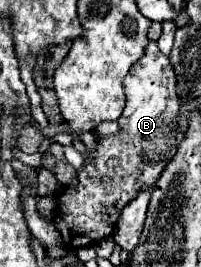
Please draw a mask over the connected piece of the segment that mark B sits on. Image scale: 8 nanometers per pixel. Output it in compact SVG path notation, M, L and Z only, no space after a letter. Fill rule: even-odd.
M156 41L148 43L144 57L140 57L140 61L128 71L128 77L124 77L124 91L126 107L118 119L122 127L120 133L106 137L94 133L98 141L98 149L92 153L94 163L86 159L84 171L78 173L78 185L66 187L64 195L58 197L54 223L68 249L86 247L110 237L122 207L132 201L140 189L152 187L158 181L164 165L172 159L184 137L176 121L180 109L176 73ZM90 165L94 169L90 169Z

